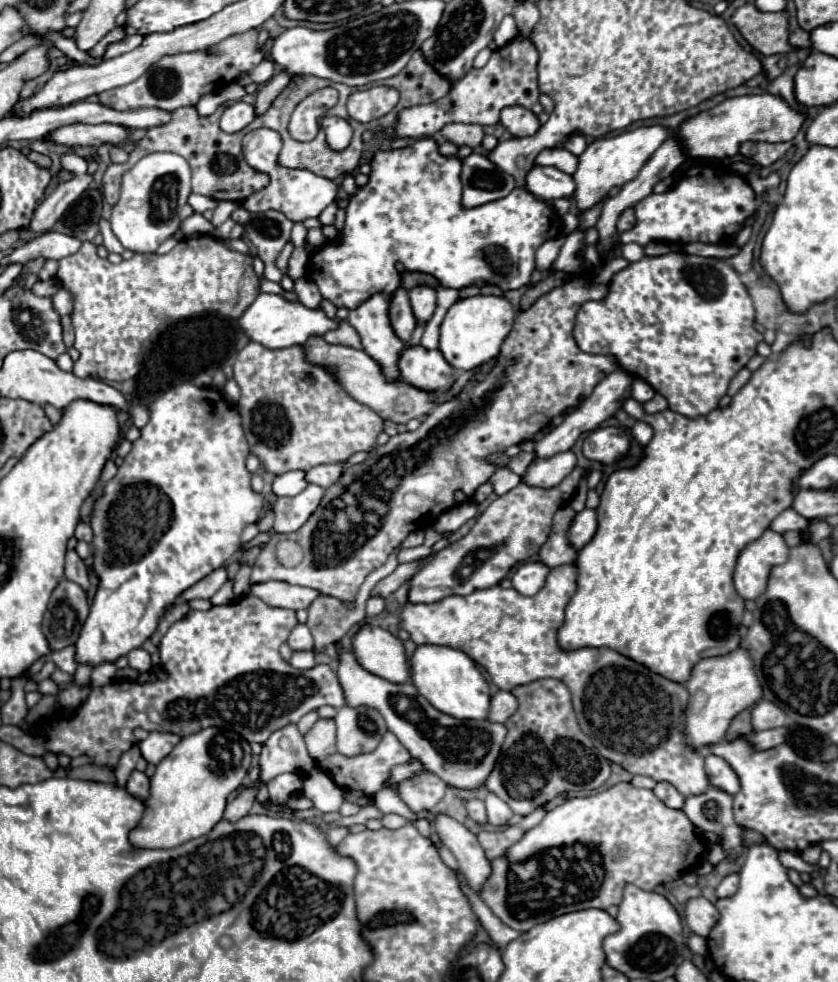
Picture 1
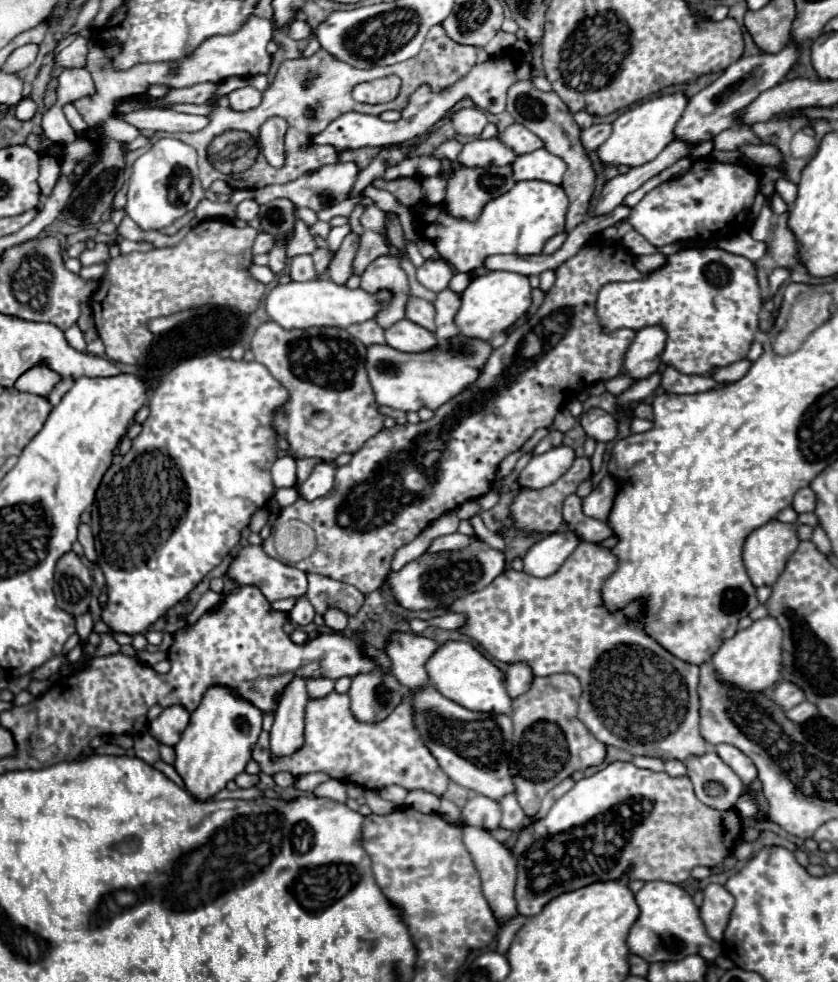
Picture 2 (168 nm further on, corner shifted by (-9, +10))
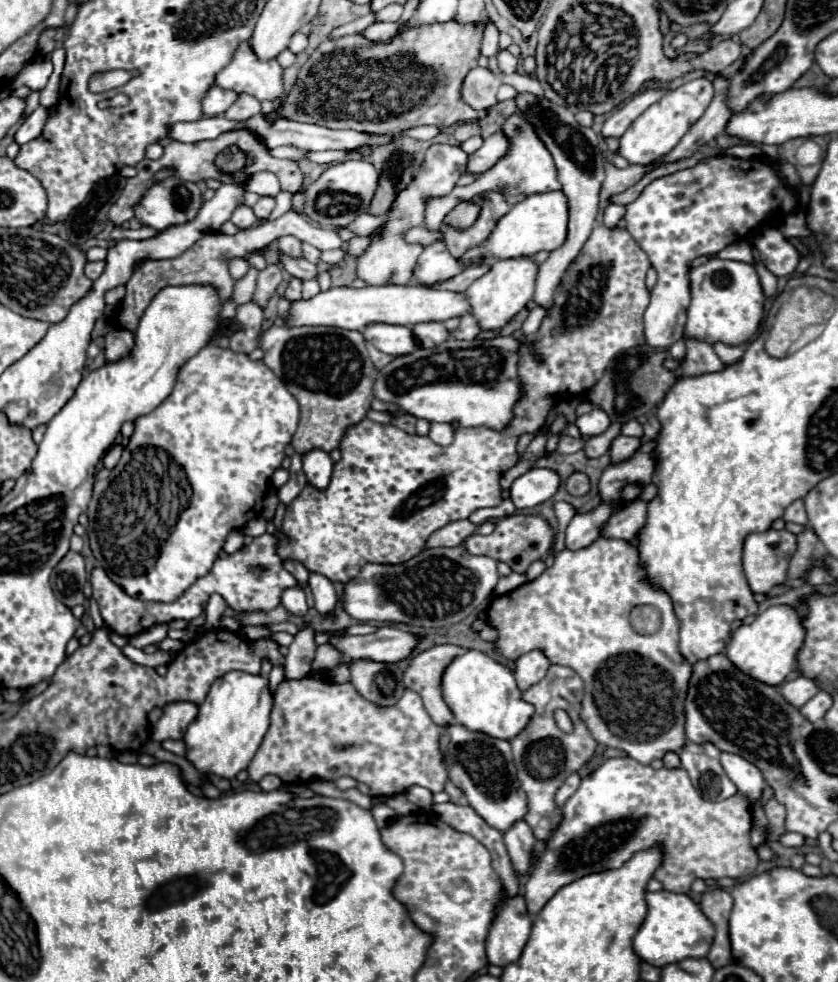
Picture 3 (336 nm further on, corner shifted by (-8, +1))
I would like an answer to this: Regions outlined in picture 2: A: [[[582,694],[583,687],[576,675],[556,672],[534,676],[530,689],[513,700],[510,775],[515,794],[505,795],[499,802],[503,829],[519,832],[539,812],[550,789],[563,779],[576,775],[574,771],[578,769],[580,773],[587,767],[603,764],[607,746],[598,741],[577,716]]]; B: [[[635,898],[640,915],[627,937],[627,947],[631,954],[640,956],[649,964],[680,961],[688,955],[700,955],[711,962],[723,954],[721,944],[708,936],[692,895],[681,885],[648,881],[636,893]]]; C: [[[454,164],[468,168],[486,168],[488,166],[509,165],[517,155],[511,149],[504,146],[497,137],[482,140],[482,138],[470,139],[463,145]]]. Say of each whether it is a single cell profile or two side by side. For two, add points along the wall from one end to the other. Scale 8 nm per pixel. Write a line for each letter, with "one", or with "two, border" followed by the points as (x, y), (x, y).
A: two, border (515, 794), (515, 799), (528, 820)
B: one
C: one

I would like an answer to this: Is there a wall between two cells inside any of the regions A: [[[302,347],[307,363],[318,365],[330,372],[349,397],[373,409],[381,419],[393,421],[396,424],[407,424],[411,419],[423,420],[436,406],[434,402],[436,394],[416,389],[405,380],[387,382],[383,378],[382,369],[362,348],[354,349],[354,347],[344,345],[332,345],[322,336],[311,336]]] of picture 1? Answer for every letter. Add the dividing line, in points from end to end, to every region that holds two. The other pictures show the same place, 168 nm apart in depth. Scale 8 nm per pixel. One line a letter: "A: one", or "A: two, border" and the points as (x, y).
A: one

